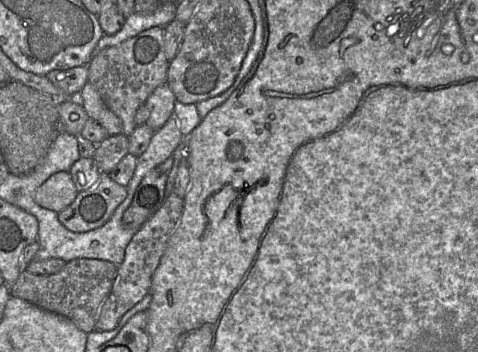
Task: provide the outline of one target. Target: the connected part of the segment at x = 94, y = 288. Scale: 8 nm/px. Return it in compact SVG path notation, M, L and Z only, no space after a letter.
M82 258L67 262L62 270L50 275L34 275L23 269L15 283L10 287L10 295L66 317L87 334L96 329L98 312L111 291L117 267L112 262L106 260Z

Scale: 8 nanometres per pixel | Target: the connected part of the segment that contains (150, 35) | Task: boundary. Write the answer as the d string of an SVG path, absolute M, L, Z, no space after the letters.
M151 27L115 46L96 51L88 67L88 81L91 82L108 108L122 123L122 133L130 136L137 126L135 114L146 103L150 94L167 83L169 61L165 53L164 28Z

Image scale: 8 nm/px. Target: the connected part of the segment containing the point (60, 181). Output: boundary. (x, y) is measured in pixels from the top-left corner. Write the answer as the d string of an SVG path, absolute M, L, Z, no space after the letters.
M60 171L35 190L33 199L40 206L59 213L74 201L77 193L69 171Z

